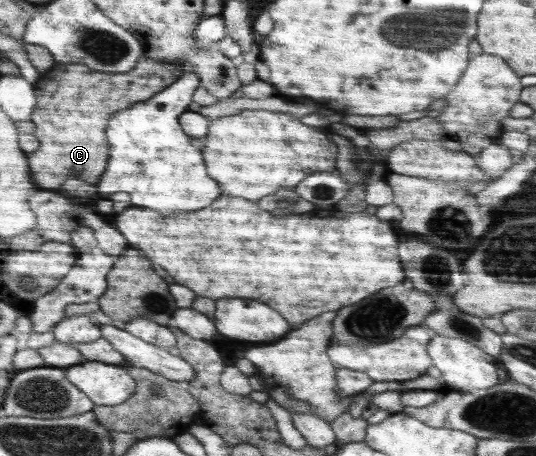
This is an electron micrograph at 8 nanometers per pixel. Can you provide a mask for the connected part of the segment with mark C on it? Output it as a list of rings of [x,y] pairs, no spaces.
[[[142,56],[133,70],[126,73],[106,73],[91,70],[75,63],[54,63],[35,82],[33,90],[36,105],[31,115],[35,124],[35,138],[41,142],[39,150],[29,154],[33,166],[33,180],[41,188],[61,186],[69,178],[81,178],[95,184],[107,166],[108,141],[105,127],[113,113],[145,102],[165,90],[181,75],[182,70],[173,63],[165,63]]]

